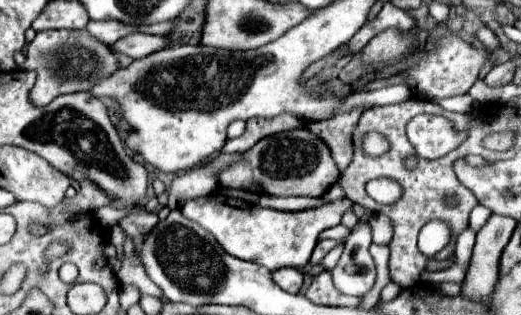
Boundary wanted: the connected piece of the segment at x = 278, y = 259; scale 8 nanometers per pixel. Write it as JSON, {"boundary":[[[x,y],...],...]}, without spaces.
{"boundary":[[[213,194],[205,198],[187,200],[181,206],[181,212],[189,218],[199,222],[205,230],[209,230],[215,240],[221,244],[221,248],[241,260],[257,262],[259,266],[269,268],[271,272],[279,268],[299,268],[305,266],[311,258],[311,252],[317,244],[317,238],[323,230],[333,228],[341,222],[341,216],[345,210],[351,208],[351,202],[342,198],[313,210],[301,210],[301,212],[279,212],[271,208],[259,208],[247,200],[241,198],[229,198],[223,194]]]}

